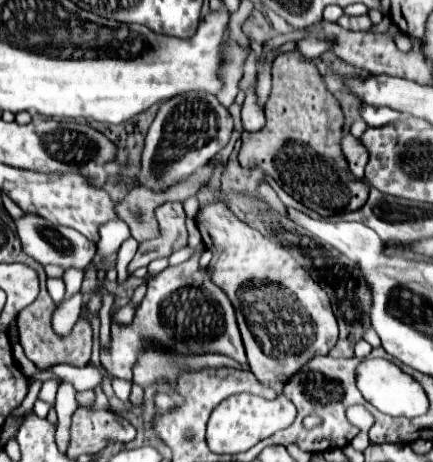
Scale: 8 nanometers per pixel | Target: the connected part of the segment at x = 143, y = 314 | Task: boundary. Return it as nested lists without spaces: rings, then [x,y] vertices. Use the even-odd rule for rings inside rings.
[[[196,252],[186,263],[176,267],[170,265],[162,273],[148,279],[148,291],[134,315],[134,321],[128,325],[112,323],[110,347],[100,353],[100,363],[110,377],[132,381],[132,369],[138,355],[150,347],[158,347],[164,353],[178,357],[218,353],[238,361],[240,367],[246,369],[244,345],[230,299],[212,283],[210,269],[200,267],[200,255],[201,252]]]

